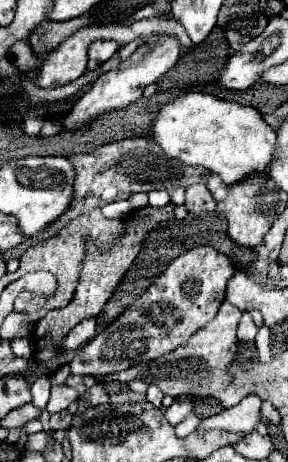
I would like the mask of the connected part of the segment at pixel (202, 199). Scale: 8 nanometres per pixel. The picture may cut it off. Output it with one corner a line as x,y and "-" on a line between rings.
194,184
194,186
186,188
184,206
186,206
190,216
196,216
196,214
202,214
202,212
214,212
216,202
214,202
210,190
206,188
206,184

